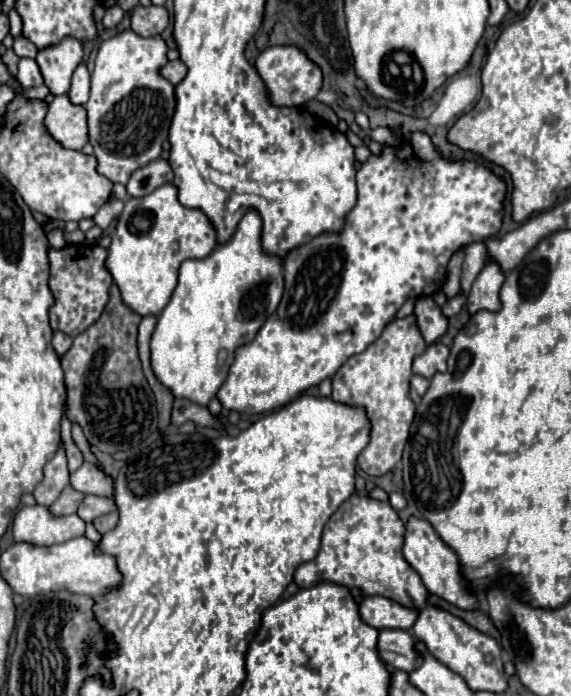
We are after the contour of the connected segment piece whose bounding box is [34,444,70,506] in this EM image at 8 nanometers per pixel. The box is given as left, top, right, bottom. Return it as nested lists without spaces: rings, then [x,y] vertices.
[[[60,444],[56,456],[44,466],[44,480],[34,488],[36,504],[50,506],[60,496],[64,486],[68,486],[68,482],[70,482],[70,474],[66,466],[66,452],[64,452],[64,444]]]

